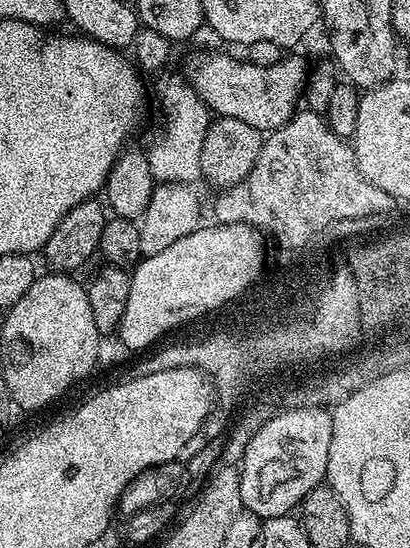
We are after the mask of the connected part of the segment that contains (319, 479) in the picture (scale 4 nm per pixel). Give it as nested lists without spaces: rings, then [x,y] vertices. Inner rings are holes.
[[[292,405],[289,410],[280,409],[260,429],[245,448],[243,461],[238,464],[241,476],[241,492],[255,498],[267,498],[266,517],[291,514],[307,494],[324,485],[329,464],[329,444],[333,440],[333,420],[330,409]]]

